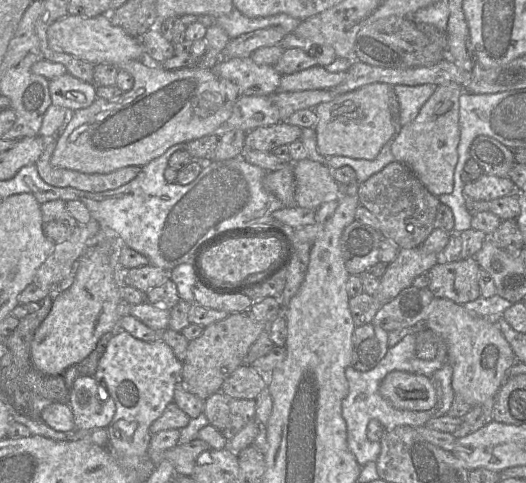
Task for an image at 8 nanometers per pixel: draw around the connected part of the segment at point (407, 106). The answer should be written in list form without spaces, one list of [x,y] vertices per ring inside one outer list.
[[[397,84],[393,86],[393,91],[397,96],[400,106],[400,115],[398,119],[394,119],[396,134],[401,126],[415,119],[422,106],[436,89],[437,86],[435,84],[422,84],[416,86]]]

